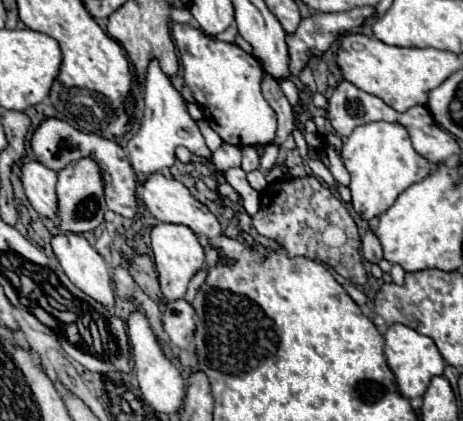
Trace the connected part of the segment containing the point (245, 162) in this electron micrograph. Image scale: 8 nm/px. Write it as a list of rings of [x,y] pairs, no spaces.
[[[244,147],[242,149],[242,169],[244,171],[256,171],[256,169],[260,169],[260,161],[258,161],[258,151],[254,149],[254,147]]]

